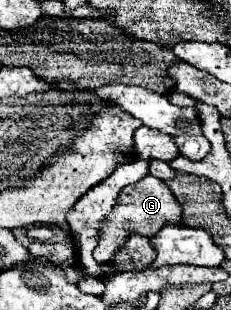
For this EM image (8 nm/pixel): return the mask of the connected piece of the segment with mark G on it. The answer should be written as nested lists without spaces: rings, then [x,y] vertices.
[[[145,176],[141,182],[125,186],[125,190],[121,190],[121,194],[117,196],[117,206],[113,206],[113,214],[109,214],[109,218],[105,218],[105,222],[101,224],[101,240],[99,246],[93,250],[93,258],[99,264],[105,264],[113,258],[113,252],[123,246],[129,234],[151,238],[163,224],[181,224],[181,206],[159,178]]]

